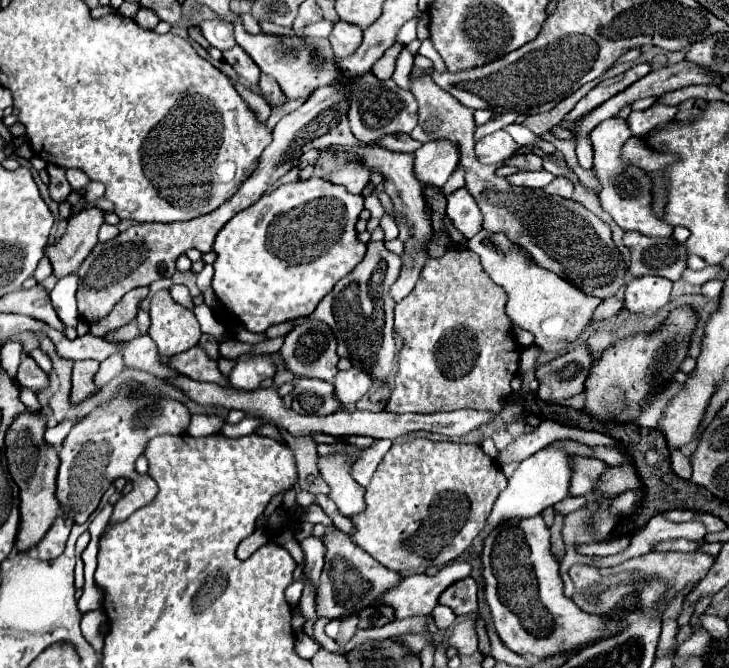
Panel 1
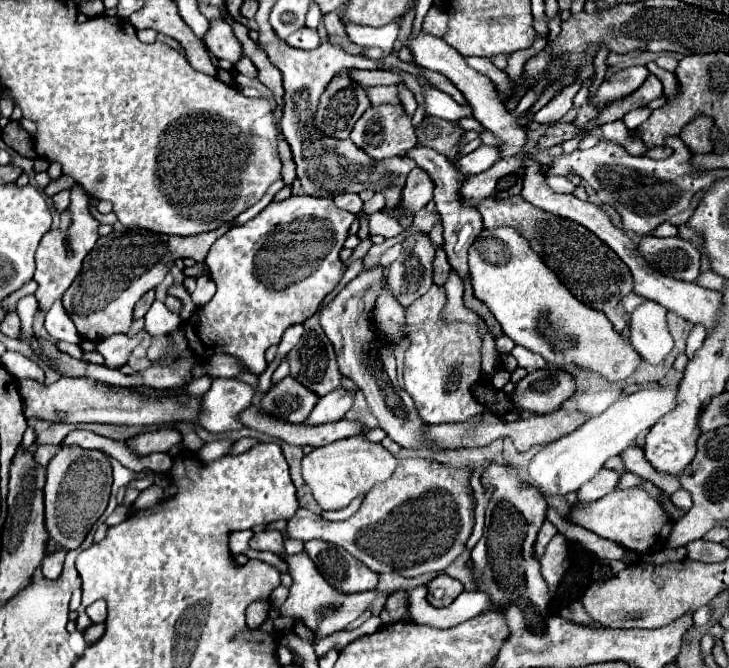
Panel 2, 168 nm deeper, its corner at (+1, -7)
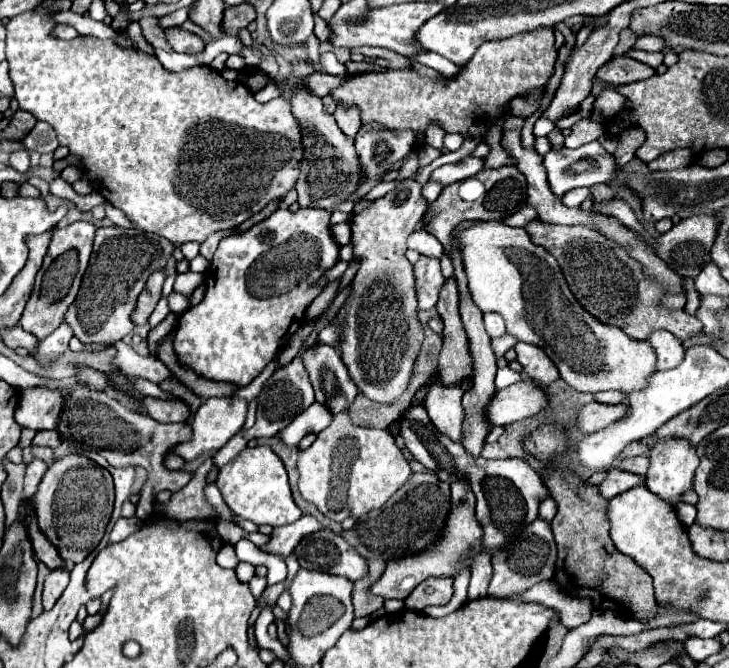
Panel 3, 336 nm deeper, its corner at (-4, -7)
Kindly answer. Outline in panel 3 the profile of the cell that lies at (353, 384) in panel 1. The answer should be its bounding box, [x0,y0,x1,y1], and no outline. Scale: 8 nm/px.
[277,403,331,447]

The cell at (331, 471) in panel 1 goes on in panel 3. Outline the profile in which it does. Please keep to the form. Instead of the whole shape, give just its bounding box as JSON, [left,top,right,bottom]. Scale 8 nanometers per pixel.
[297,410,413,523]

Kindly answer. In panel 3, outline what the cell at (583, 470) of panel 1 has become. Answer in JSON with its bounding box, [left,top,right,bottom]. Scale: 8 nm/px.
[599,469,645,499]

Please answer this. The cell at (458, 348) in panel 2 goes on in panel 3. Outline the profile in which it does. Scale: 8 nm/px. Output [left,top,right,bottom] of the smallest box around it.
[425,383,463,443]

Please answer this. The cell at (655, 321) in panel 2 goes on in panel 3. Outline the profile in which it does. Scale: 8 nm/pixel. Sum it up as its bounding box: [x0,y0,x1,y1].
[649,331,685,371]

